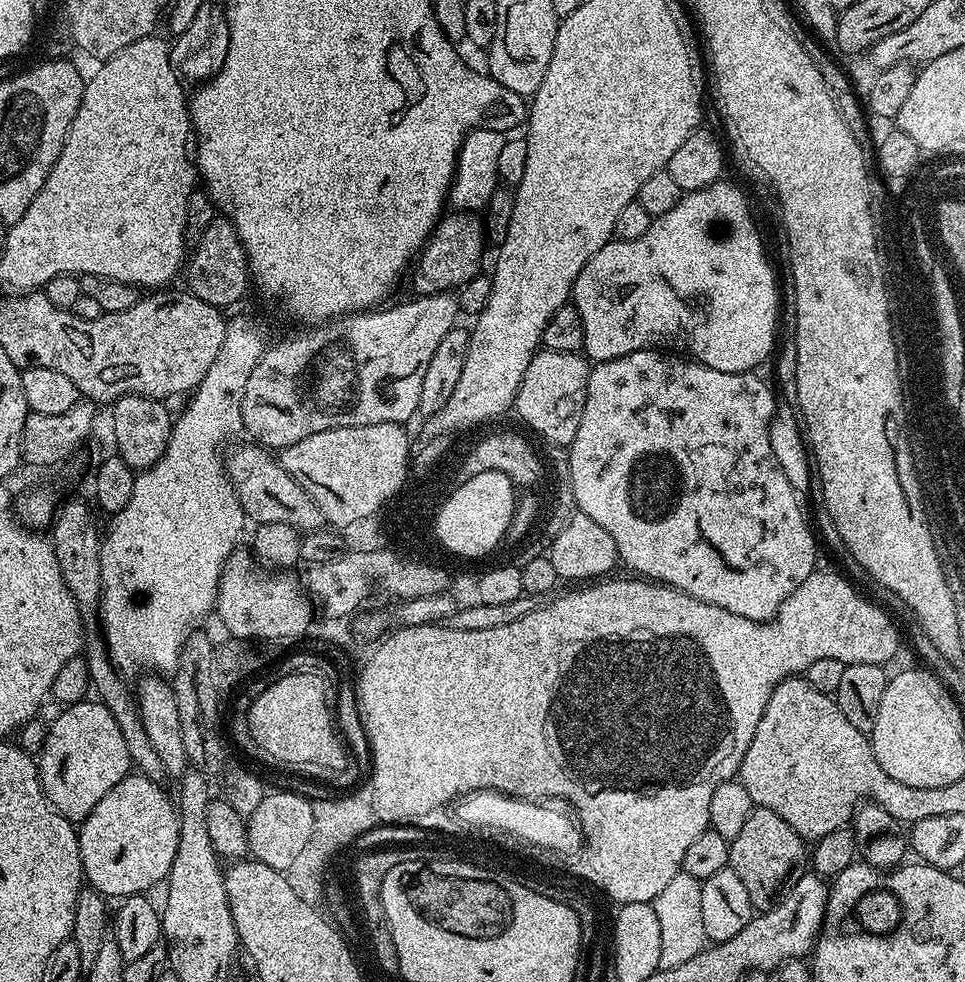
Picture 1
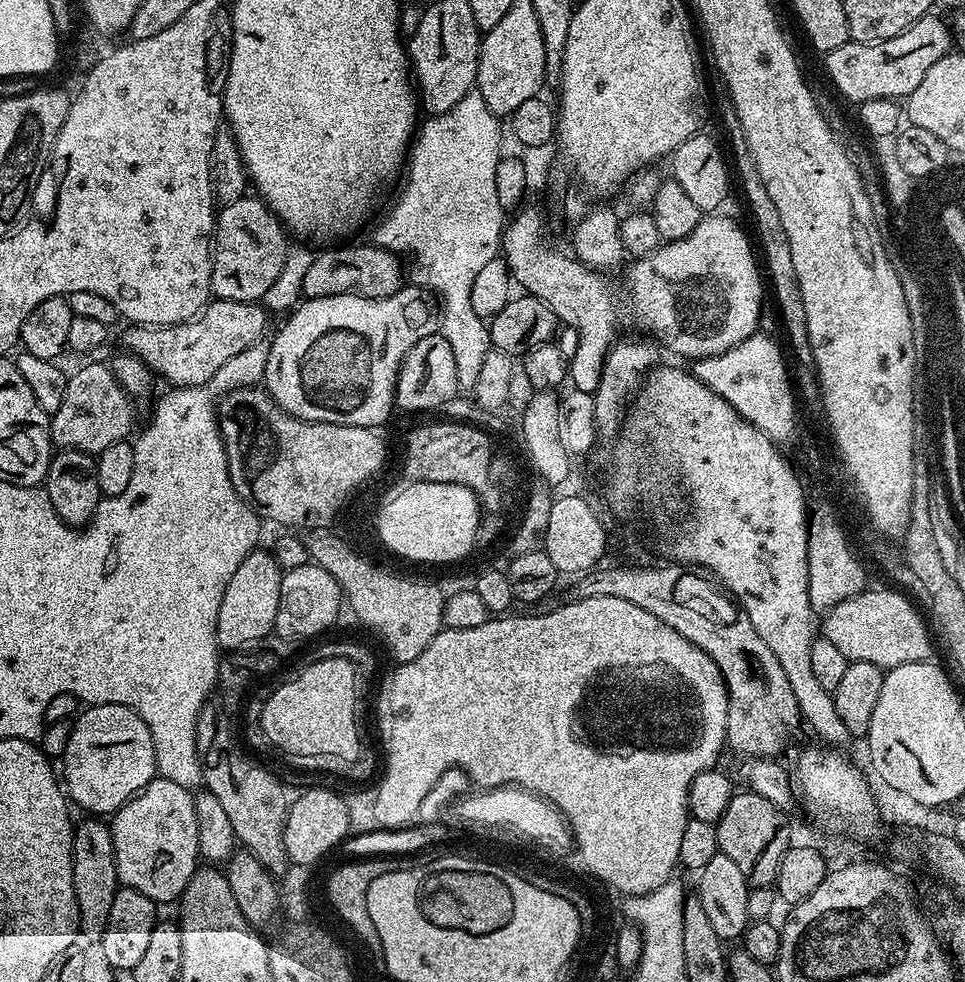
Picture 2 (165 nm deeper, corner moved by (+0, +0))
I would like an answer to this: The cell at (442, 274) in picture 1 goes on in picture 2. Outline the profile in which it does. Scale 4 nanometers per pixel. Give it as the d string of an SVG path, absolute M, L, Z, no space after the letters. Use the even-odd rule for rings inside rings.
M371 243L360 244L357 248L334 248L330 252L313 255L310 270L306 270L304 279L304 296L308 298L326 298L334 294L358 294L362 298L386 298L401 288L406 280L406 268L401 257L385 248L377 248Z

